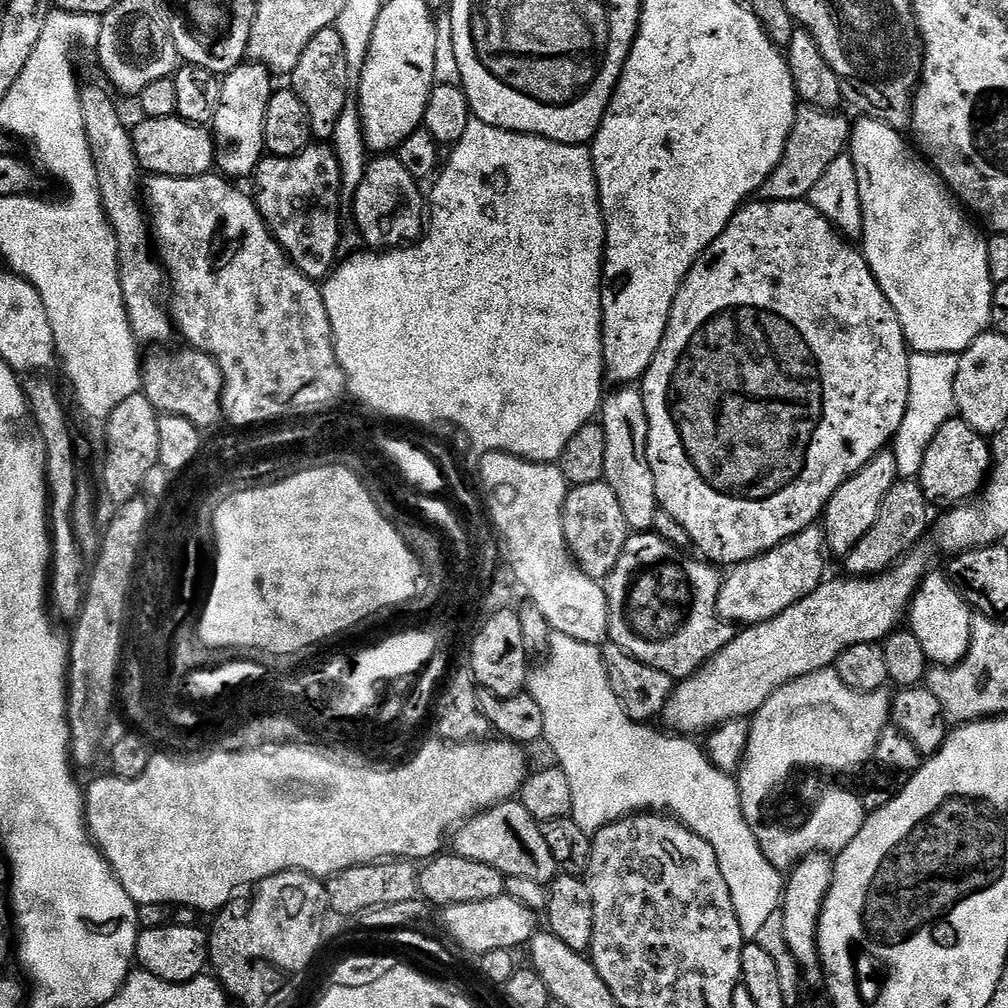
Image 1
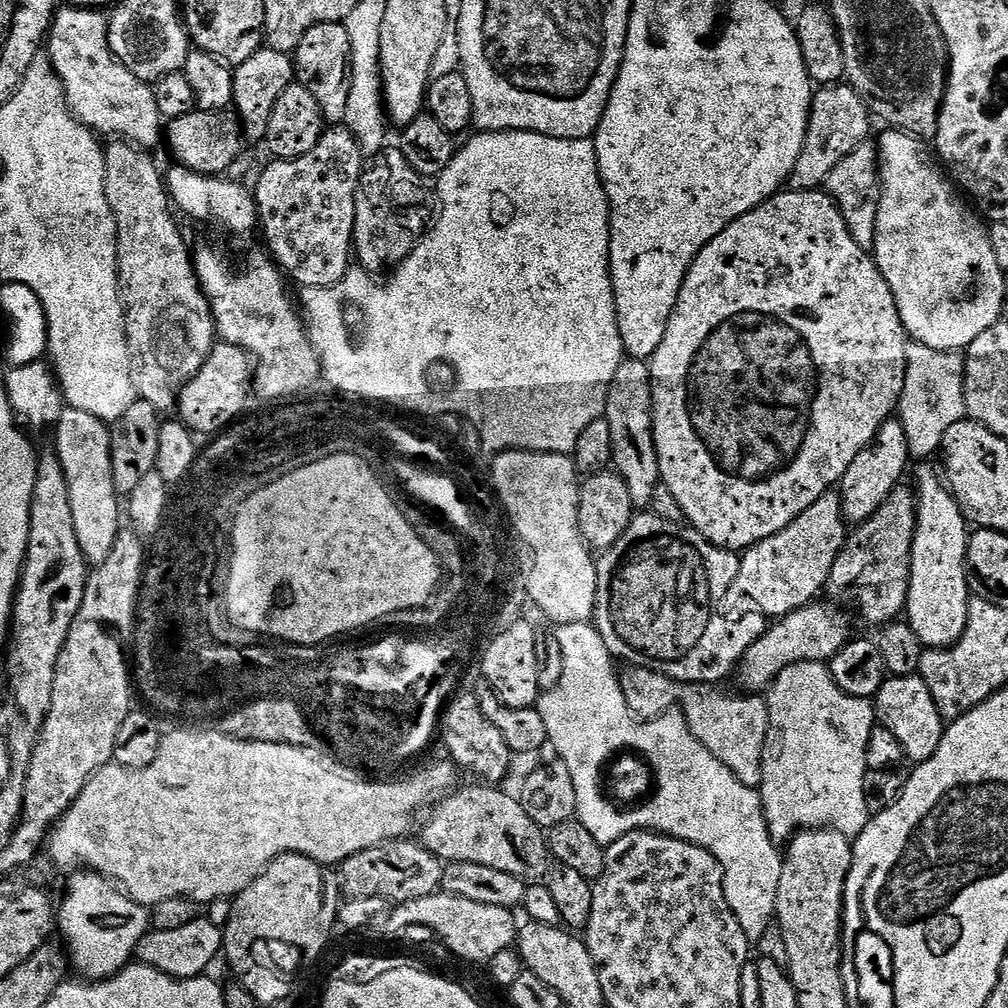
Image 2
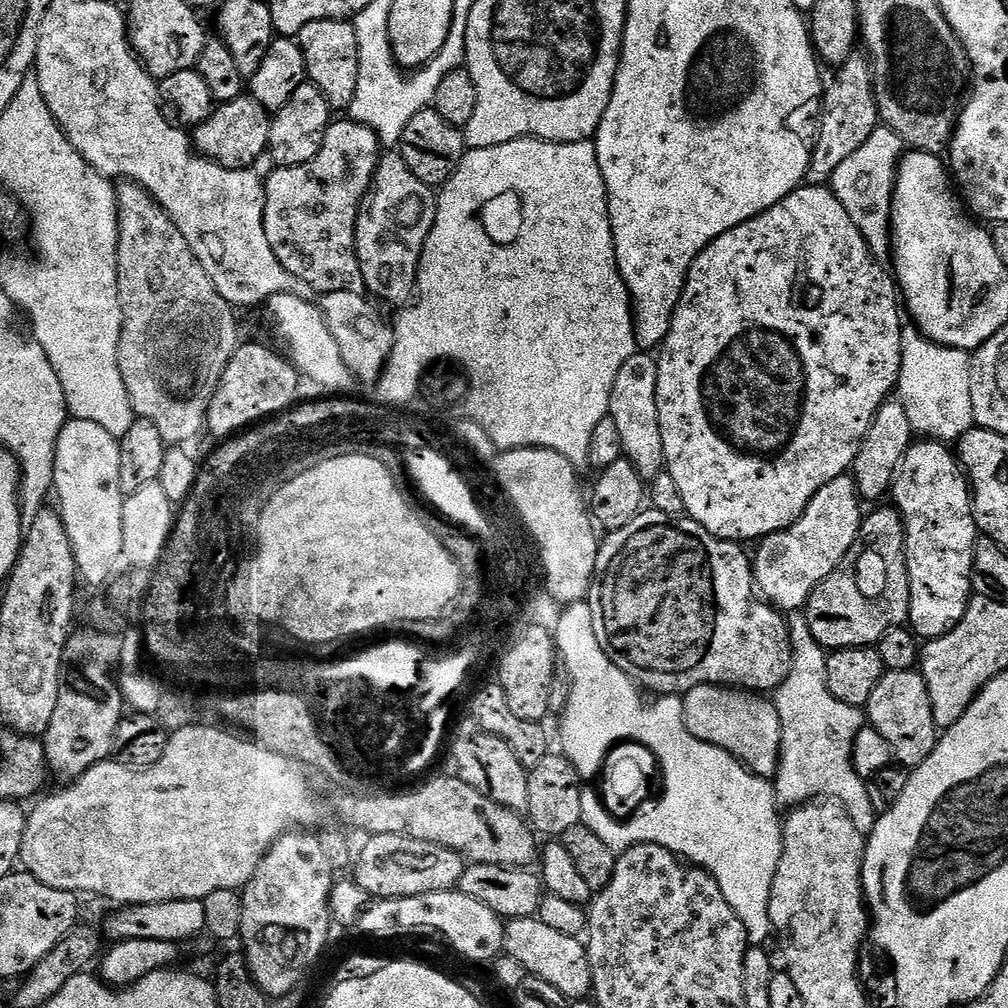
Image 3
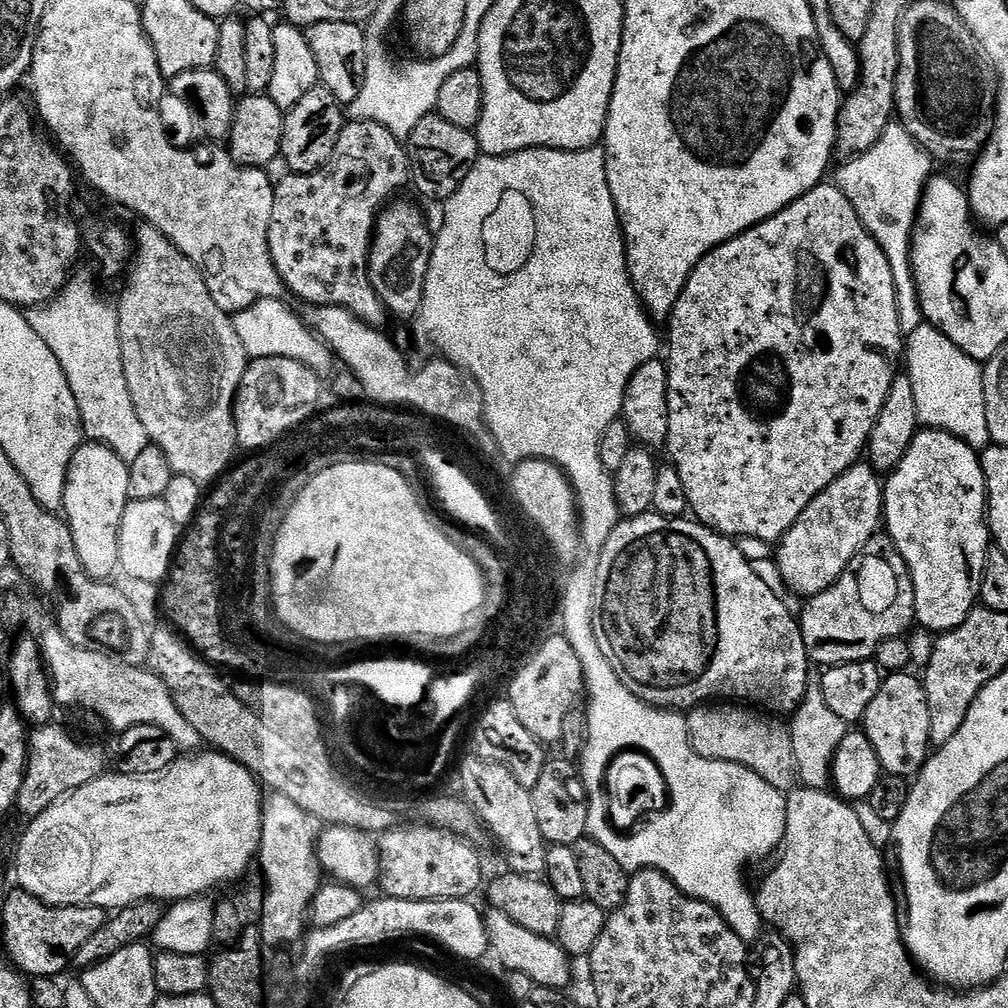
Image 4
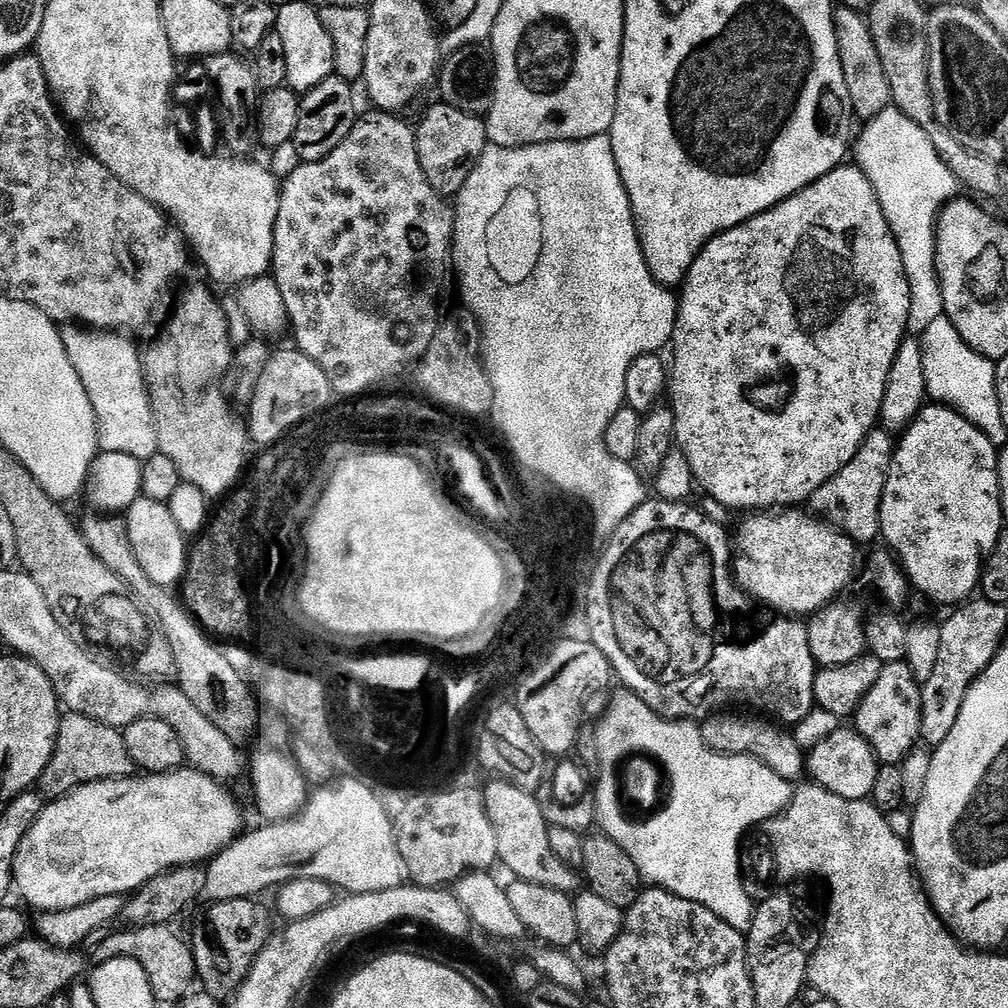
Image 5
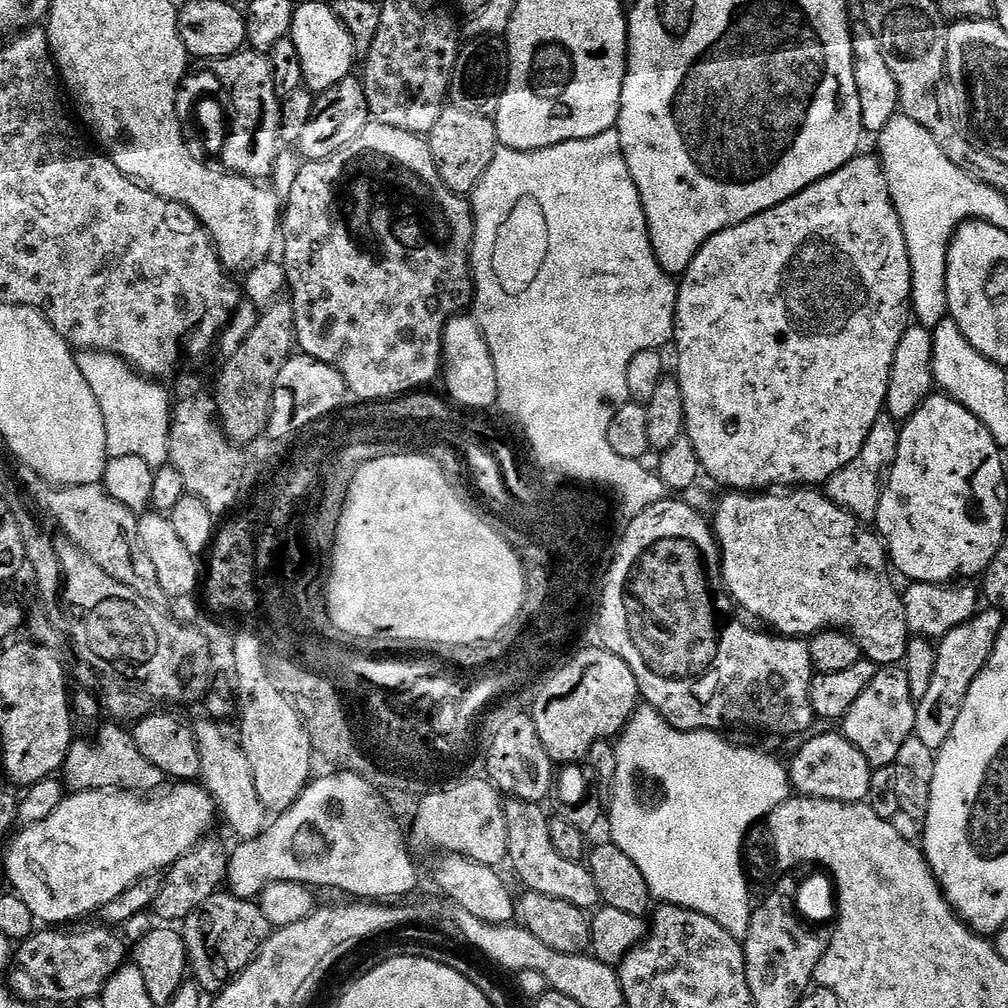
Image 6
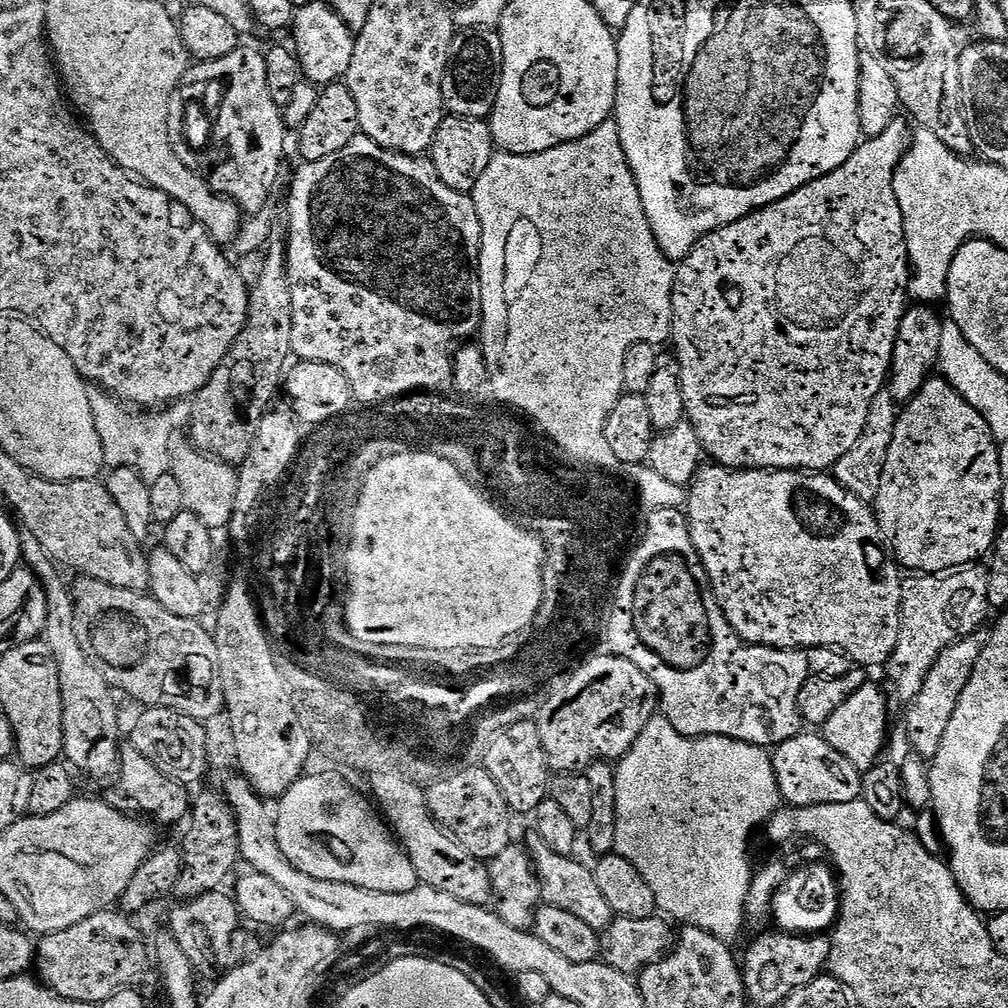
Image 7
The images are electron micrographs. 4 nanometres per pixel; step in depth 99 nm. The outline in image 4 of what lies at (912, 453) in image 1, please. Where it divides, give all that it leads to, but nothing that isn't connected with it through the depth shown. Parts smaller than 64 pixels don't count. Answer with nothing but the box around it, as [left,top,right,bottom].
[906,322,990,450]

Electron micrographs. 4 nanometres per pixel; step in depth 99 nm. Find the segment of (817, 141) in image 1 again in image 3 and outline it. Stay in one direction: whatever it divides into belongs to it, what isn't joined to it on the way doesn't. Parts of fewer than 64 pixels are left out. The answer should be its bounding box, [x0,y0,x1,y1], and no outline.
[806,54,881,186]

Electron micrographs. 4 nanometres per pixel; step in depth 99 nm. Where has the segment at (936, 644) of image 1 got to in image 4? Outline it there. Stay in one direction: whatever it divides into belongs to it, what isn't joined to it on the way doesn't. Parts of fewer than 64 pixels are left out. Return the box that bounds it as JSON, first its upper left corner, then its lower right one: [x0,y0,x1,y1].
[882,430,990,634]

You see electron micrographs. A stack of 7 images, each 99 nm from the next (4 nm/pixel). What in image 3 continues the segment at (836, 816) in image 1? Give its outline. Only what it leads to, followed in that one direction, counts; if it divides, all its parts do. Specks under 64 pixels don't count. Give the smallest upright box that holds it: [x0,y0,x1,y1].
[774,610,878,834]

